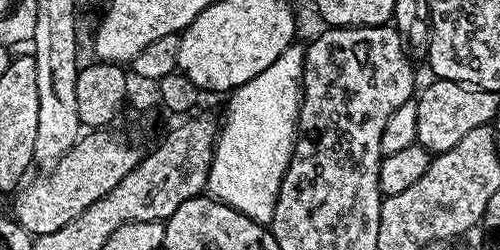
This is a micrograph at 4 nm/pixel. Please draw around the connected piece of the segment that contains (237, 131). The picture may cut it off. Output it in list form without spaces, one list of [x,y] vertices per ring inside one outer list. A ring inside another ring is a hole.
[[[302,46],[287,47],[265,73],[257,73],[253,81],[230,92],[227,116],[217,131],[206,194],[264,225],[273,217],[277,193],[295,148],[304,54]]]

